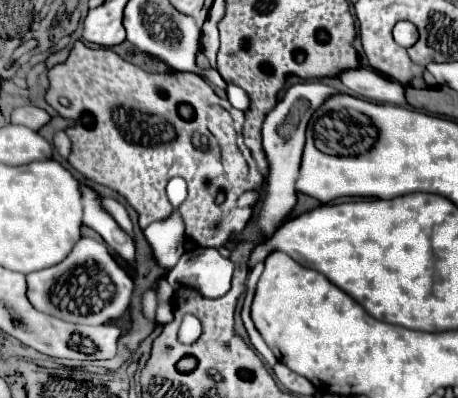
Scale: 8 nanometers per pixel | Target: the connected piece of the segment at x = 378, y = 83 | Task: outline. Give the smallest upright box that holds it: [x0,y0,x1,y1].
[340,67,408,105]

